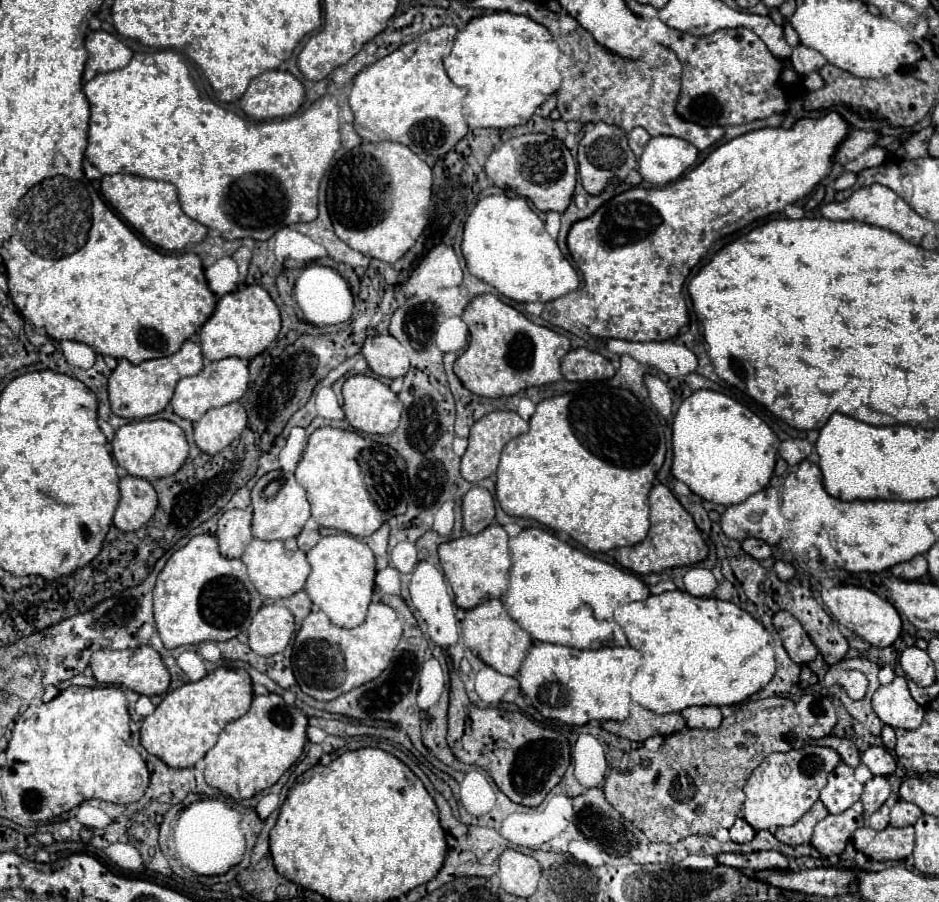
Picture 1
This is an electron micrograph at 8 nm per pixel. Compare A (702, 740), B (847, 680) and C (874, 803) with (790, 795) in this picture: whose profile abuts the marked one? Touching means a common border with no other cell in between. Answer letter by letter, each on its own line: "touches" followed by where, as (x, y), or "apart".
A: touches (758, 766)
B: apart
C: apart

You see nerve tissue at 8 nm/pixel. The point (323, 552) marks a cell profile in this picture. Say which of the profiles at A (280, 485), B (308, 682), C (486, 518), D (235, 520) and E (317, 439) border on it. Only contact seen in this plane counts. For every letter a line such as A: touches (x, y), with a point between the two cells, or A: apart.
A: apart
B: touches (337, 624)
C: apart
D: apart
E: touches (348, 534)

